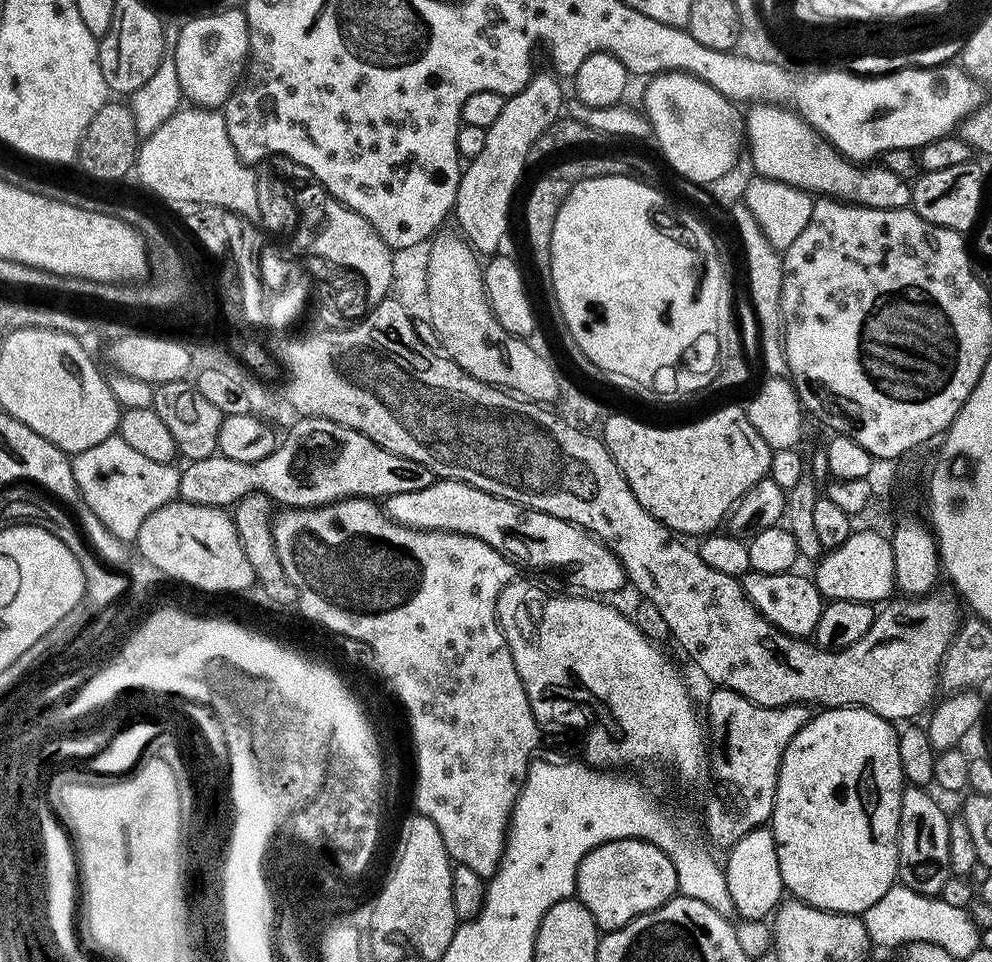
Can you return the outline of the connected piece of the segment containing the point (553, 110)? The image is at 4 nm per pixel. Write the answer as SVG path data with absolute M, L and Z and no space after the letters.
M537 71L522 90L505 99L502 115L494 121L494 126L484 129L482 151L473 160L467 161L461 171L454 221L460 227L459 235L481 257L496 254L491 252L499 250L508 232L512 195L524 176L524 168L529 167L530 146L542 138L554 121L561 119L560 107L564 104L564 92L559 84L561 81L551 71L548 72Z

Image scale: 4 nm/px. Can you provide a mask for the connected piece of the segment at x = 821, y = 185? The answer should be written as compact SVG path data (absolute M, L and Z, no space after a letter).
M752 104L749 109L744 116L746 152L752 155L757 177L776 179L811 194L865 204L867 208L906 208L911 205L912 184L909 181L898 178L898 174L890 174L890 170L882 166L861 167L849 160L791 108L778 104Z

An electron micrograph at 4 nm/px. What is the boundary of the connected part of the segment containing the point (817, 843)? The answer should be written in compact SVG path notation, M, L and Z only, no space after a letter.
M826 708L817 711L817 716L805 719L804 725L794 734L786 746L786 754L780 763L780 775L774 781L774 799L770 809L770 827L776 839L778 866L784 879L784 887L797 900L821 908L827 912L861 914L877 902L890 888L897 883L896 867L900 861L900 796L904 793L906 781L902 766L898 762L898 732L893 721L884 720L869 708Z

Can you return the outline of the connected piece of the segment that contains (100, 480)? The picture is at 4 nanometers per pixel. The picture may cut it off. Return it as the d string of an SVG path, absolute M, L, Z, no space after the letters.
M119 434L106 438L106 442L98 442L98 446L90 446L90 450L82 450L71 457L74 470L74 482L80 491L80 499L94 514L98 514L100 521L111 532L125 542L135 541L138 530L142 530L142 522L154 514L162 506L166 506L171 500L180 495L181 469L175 463L163 464L153 462L151 458L145 458L138 450L126 442L122 442Z

